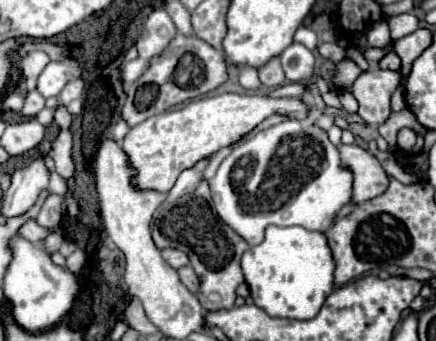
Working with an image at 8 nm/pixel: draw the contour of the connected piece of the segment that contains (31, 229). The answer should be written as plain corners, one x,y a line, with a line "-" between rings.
31,219
31,221
25,221
21,227
19,227
19,235
31,243
39,243
39,241
45,241
45,237
55,231
55,233
61,233
61,227
57,225
55,229
47,229
47,227
41,227
37,223
37,219

